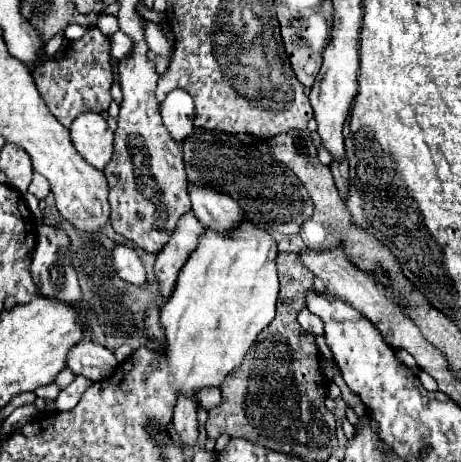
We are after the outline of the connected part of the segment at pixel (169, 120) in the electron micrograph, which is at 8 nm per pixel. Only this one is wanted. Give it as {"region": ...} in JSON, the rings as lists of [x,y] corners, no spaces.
{"region":[[[182,88],[168,92],[166,100],[160,104],[162,122],[176,142],[182,142],[192,134],[194,128],[194,100]]]}

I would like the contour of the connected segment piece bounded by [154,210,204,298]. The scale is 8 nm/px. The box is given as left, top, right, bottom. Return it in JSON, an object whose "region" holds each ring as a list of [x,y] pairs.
{"region":[[[190,210],[180,218],[176,232],[172,232],[168,244],[158,252],[154,272],[160,282],[162,296],[166,298],[170,296],[180,268],[186,264],[188,256],[196,250],[196,244],[200,242],[202,234],[204,226],[200,224],[200,220],[196,220],[196,214]]]}

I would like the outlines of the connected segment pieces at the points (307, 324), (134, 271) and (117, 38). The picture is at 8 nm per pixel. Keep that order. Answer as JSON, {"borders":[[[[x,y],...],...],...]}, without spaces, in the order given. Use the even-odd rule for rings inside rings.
{"borders":[[[[304,308],[304,310],[298,314],[298,322],[300,322],[300,326],[302,326],[306,332],[310,332],[310,334],[314,334],[314,336],[320,336],[320,334],[324,332],[322,320],[320,320],[318,316],[314,316],[312,312],[308,312],[308,308]]],[[[116,244],[112,248],[112,260],[114,260],[116,274],[122,280],[128,280],[132,284],[144,284],[146,282],[144,266],[142,266],[134,248],[130,248],[126,244]]],[[[116,32],[110,36],[110,46],[112,46],[112,56],[116,60],[122,60],[132,50],[132,40],[124,32]]]]}

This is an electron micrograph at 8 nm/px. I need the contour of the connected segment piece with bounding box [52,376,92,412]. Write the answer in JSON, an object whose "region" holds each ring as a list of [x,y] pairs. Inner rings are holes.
{"region":[[[76,376],[76,380],[74,380],[68,388],[60,390],[58,398],[52,402],[54,408],[56,408],[58,412],[62,412],[62,410],[72,410],[72,408],[78,404],[80,396],[84,394],[84,390],[90,388],[90,386],[92,386],[92,382],[86,380],[86,376]]]}

